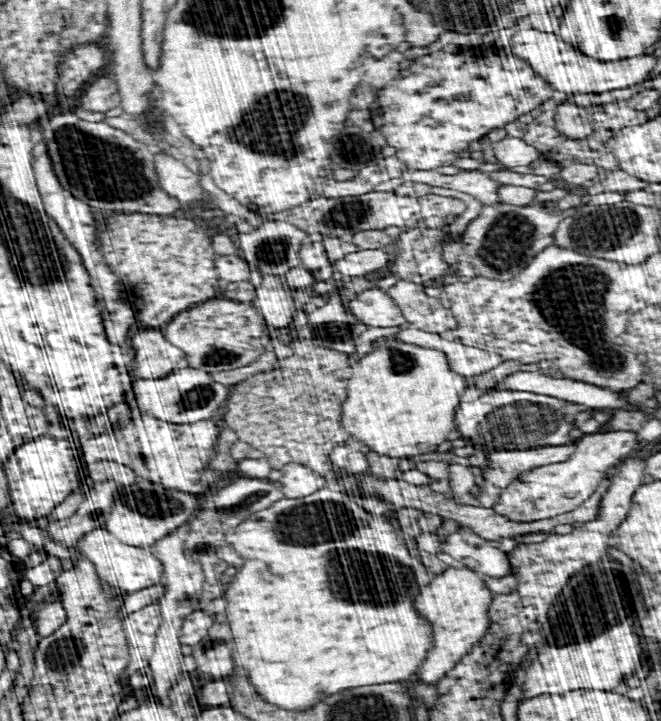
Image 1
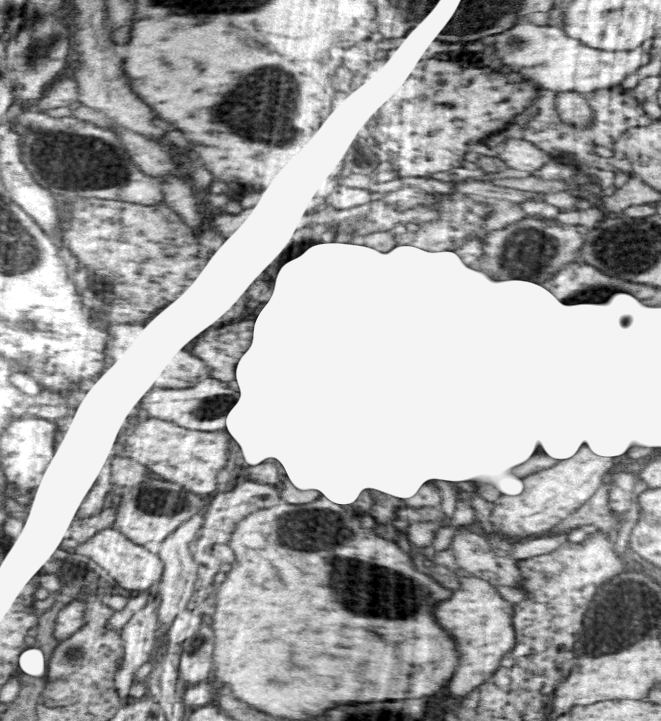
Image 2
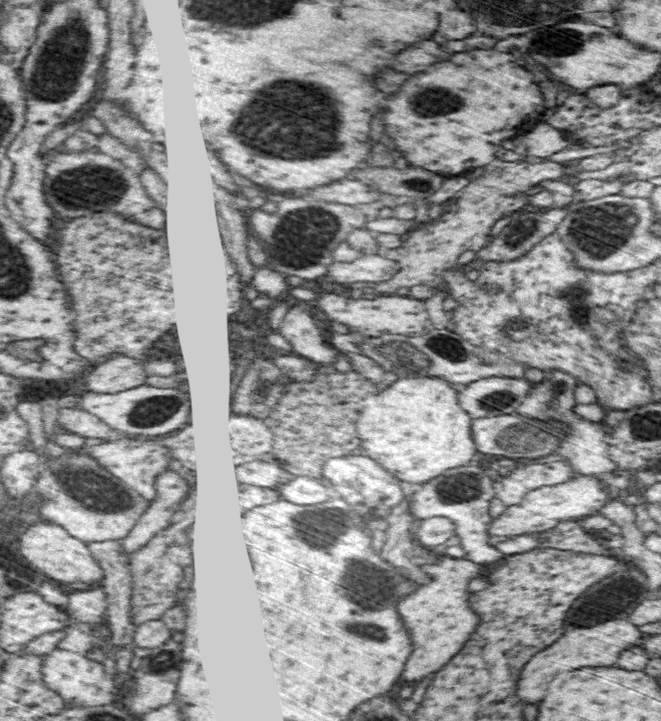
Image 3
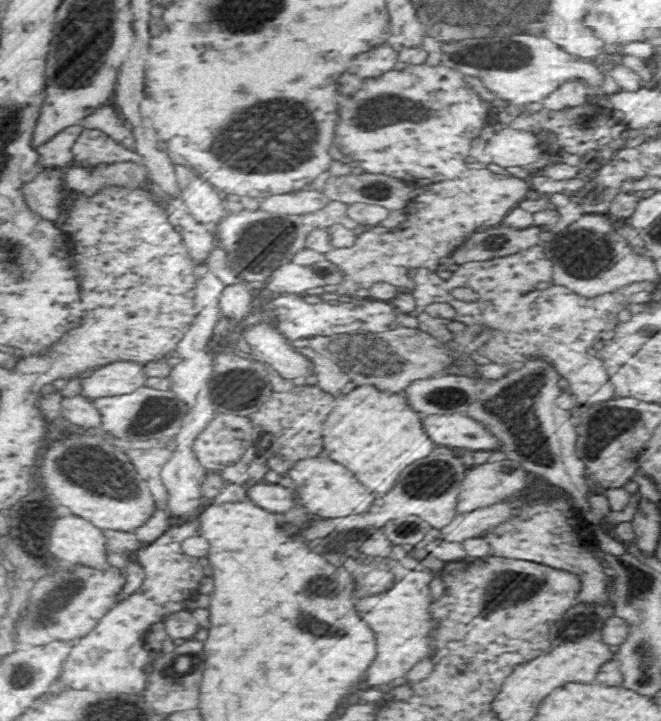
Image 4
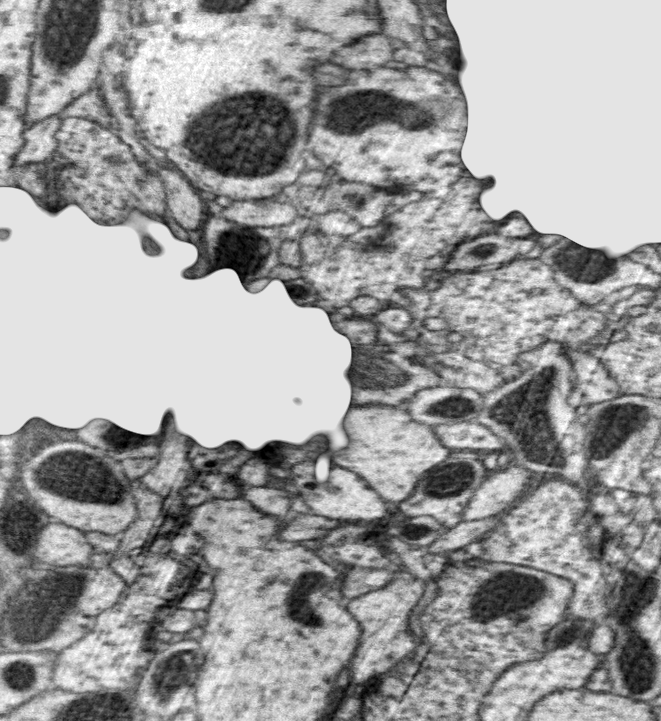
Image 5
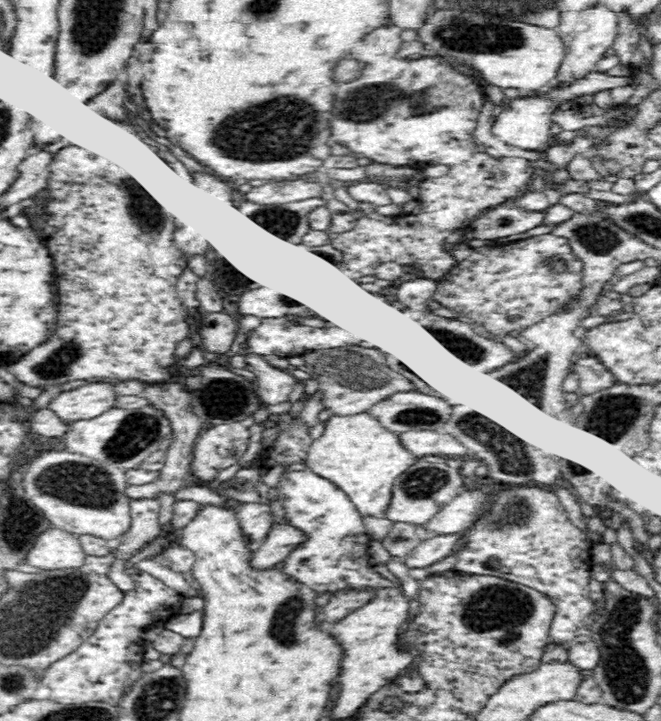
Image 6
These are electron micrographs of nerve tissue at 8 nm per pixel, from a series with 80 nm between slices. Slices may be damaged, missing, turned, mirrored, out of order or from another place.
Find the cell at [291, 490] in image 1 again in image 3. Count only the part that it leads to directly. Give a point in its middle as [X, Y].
[303, 491]

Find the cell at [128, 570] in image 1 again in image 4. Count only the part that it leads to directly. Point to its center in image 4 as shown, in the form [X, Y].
[73, 539]

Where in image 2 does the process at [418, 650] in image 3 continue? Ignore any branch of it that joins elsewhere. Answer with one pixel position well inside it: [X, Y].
[478, 620]

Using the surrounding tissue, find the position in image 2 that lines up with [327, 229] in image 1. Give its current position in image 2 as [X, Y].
[344, 235]

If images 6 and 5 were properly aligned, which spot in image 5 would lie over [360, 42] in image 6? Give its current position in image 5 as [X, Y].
[341, 45]

